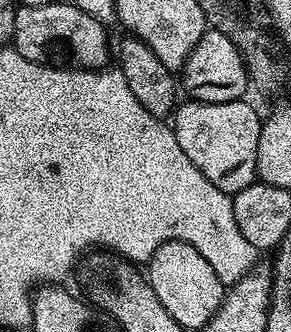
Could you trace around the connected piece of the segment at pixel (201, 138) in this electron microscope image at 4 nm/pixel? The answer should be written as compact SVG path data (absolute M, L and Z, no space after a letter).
M236 99L230 103L178 102L171 126L179 141L179 149L187 153L191 165L230 197L237 195L257 179L257 149L262 116L251 104Z

